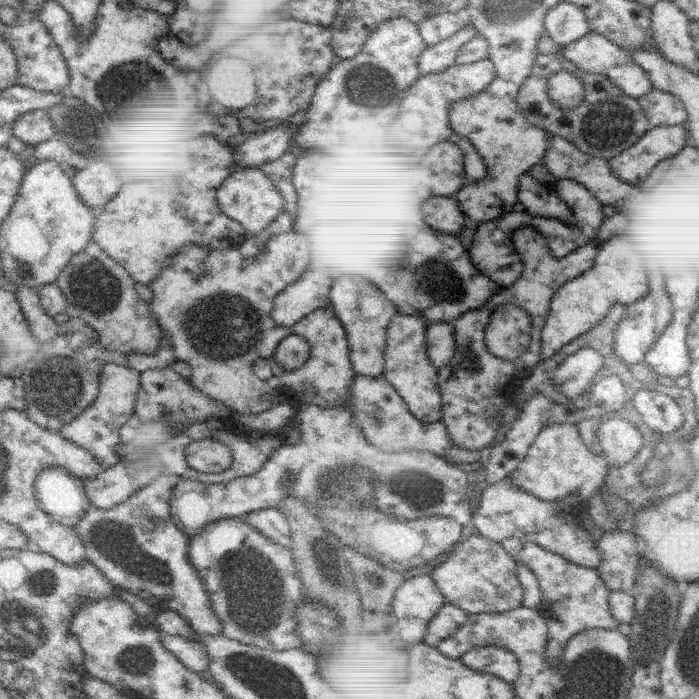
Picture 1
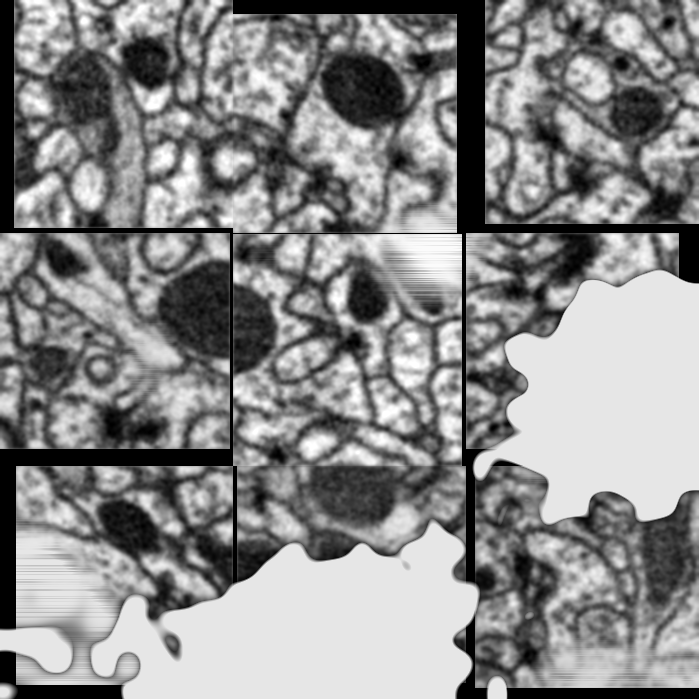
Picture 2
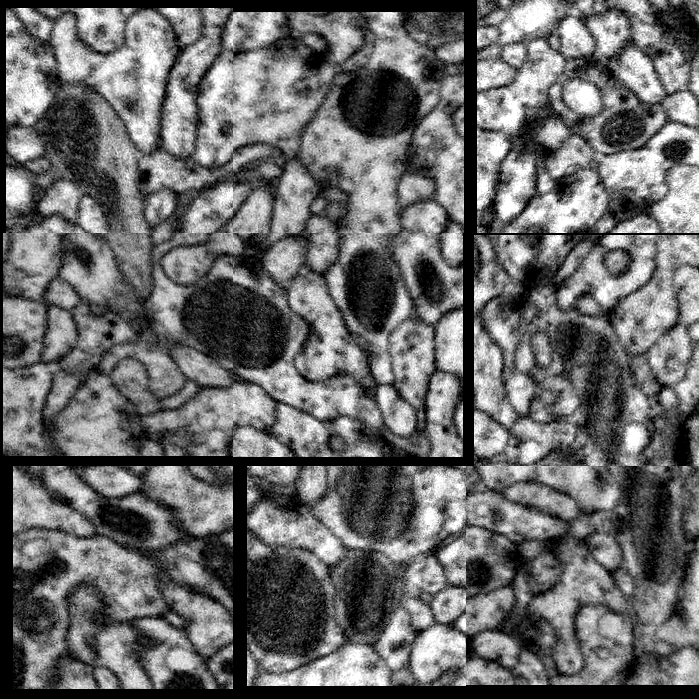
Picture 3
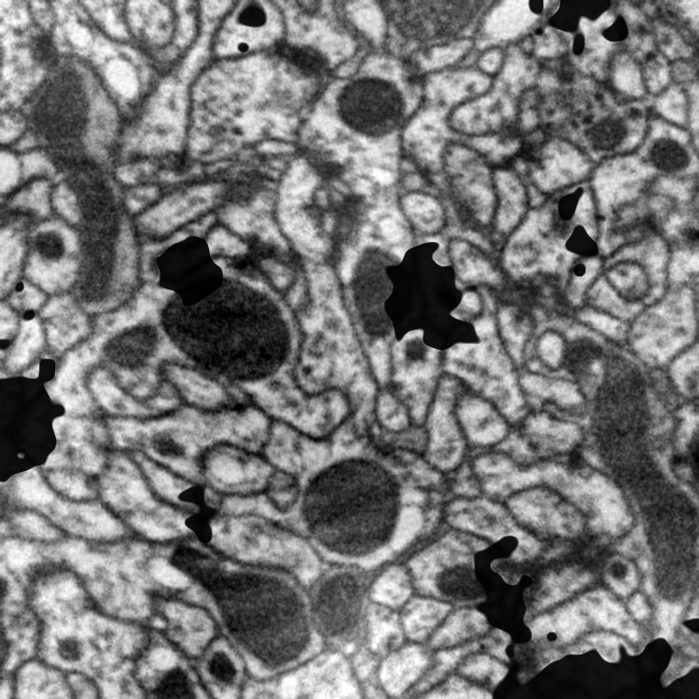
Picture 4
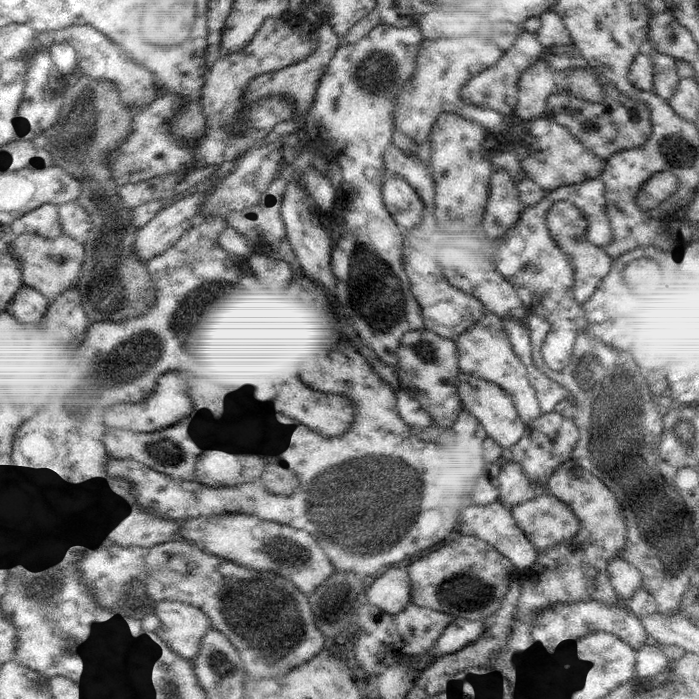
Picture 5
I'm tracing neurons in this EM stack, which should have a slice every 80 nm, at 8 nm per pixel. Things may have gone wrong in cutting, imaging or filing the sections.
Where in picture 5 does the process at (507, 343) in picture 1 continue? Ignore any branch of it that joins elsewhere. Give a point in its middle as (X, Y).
(486, 353)

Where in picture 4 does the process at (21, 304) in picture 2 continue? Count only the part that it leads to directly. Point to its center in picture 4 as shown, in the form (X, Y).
(31, 341)

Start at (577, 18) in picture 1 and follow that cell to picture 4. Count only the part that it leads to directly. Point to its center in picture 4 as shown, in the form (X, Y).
(548, 46)

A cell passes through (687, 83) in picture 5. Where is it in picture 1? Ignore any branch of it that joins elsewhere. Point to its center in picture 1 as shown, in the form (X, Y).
(663, 110)

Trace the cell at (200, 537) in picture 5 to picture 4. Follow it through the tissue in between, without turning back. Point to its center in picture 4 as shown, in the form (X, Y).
(249, 540)

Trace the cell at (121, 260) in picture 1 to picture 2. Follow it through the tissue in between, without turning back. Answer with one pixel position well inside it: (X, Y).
(189, 189)

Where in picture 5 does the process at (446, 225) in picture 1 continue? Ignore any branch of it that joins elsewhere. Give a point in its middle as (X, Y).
(405, 205)

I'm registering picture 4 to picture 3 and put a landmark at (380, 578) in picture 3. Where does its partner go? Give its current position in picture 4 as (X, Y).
(354, 587)

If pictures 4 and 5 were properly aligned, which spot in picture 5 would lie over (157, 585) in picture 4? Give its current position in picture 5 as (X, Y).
(150, 583)

